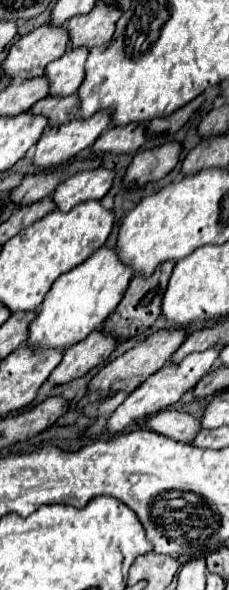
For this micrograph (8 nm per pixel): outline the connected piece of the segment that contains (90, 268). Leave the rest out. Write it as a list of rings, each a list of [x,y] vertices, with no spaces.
[[[101,246],[91,254],[91,258],[55,280],[43,300],[39,316],[29,326],[29,346],[69,348],[81,342],[83,338],[87,338],[87,334],[103,326],[103,320],[115,310],[119,298],[123,298],[131,278],[131,270],[127,270],[127,266],[119,262],[119,254],[115,254],[115,248]]]

